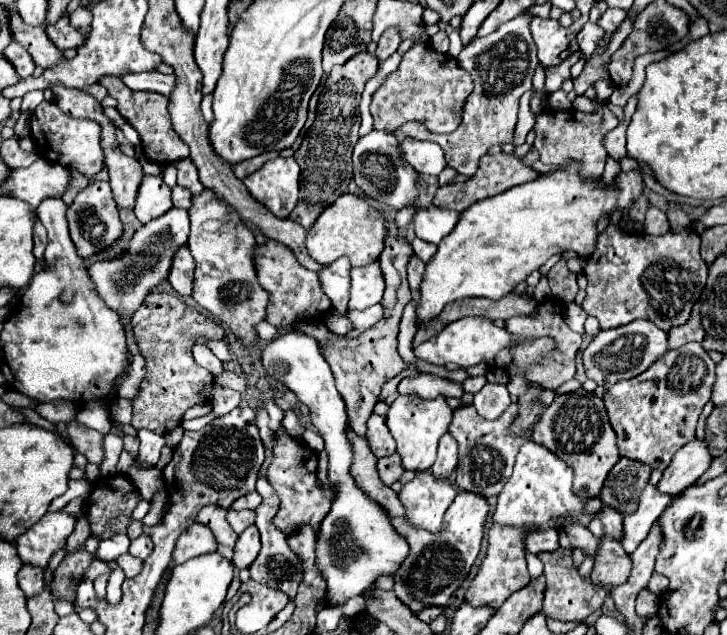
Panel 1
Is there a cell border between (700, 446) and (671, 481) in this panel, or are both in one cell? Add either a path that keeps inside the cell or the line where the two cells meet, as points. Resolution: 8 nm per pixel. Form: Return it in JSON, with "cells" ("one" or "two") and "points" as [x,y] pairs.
{"cells":"one","points":[[687,464]]}

